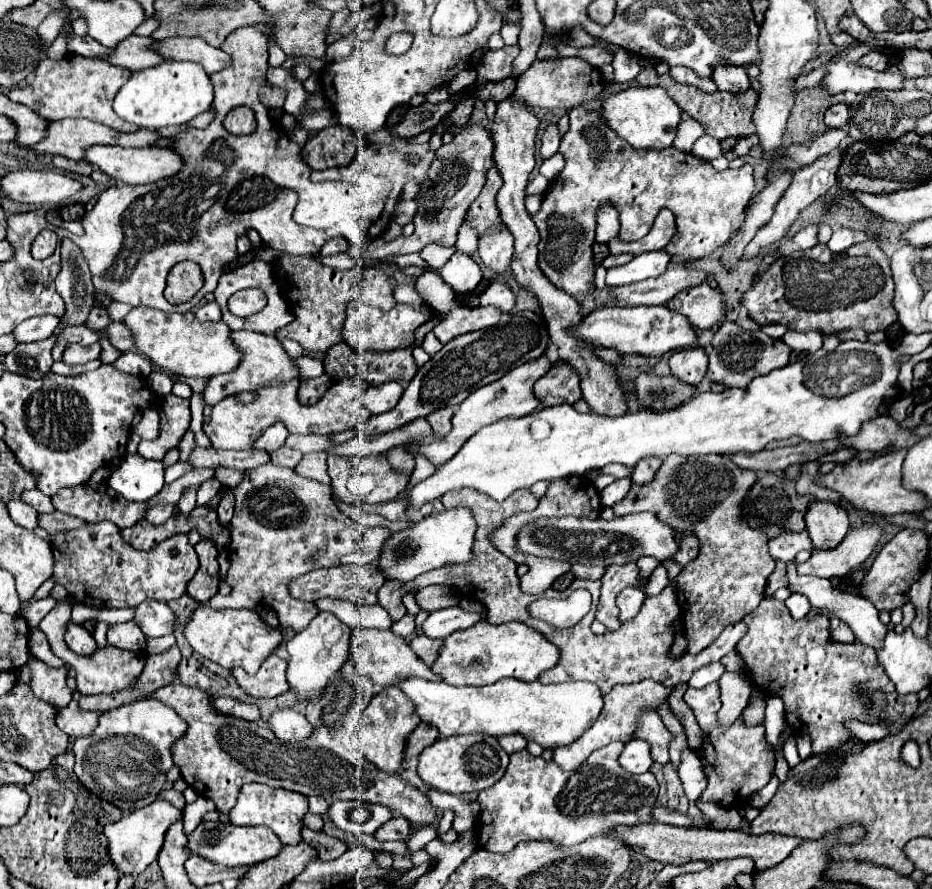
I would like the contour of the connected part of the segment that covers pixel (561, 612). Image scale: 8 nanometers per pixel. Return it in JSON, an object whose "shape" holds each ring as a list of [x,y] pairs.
{"shape":[[[577,590],[563,600],[557,598],[535,600],[533,604],[529,604],[529,612],[551,626],[569,628],[589,612],[589,606],[591,606],[591,594],[587,590]]]}

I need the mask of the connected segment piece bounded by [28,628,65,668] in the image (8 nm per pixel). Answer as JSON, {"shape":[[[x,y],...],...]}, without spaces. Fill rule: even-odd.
{"shape":[[[33,628],[31,630],[28,645],[31,654],[49,666],[59,668],[65,665],[60,658],[57,658],[57,656],[51,652],[46,636],[39,628]]]}

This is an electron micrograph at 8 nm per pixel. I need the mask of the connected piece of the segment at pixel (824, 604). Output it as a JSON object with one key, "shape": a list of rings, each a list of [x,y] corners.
{"shape":[[[785,562],[787,564],[787,588],[795,594],[803,594],[807,596],[807,600],[811,602],[811,606],[815,608],[827,608],[829,612],[833,612],[837,618],[841,618],[851,630],[853,634],[857,636],[859,642],[871,646],[871,648],[877,648],[887,632],[887,626],[881,624],[879,620],[879,612],[877,608],[863,596],[857,596],[857,594],[851,594],[851,592],[843,592],[839,588],[835,588],[831,584],[831,580],[827,578],[815,578],[815,576],[801,576],[797,574],[795,570],[795,564],[793,562]]]}

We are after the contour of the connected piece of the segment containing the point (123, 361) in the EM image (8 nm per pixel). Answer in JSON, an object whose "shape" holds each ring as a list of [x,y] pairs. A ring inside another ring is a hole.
{"shape":[[[123,352],[115,362],[113,366],[121,372],[127,372],[127,374],[137,374],[137,376],[149,376],[151,372],[151,362],[147,358],[143,358],[141,354],[137,352]]]}

